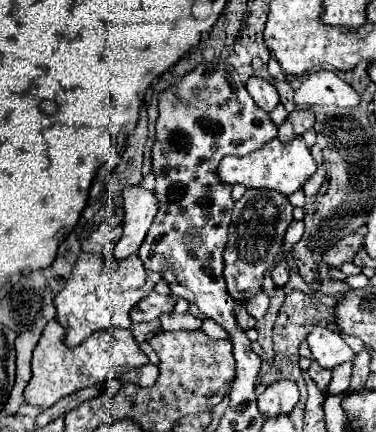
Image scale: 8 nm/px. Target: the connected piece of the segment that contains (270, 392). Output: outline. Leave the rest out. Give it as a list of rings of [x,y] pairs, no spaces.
[[[279,380],[267,386],[263,394],[259,394],[259,410],[265,416],[281,416],[289,414],[299,402],[299,388],[293,380]]]

